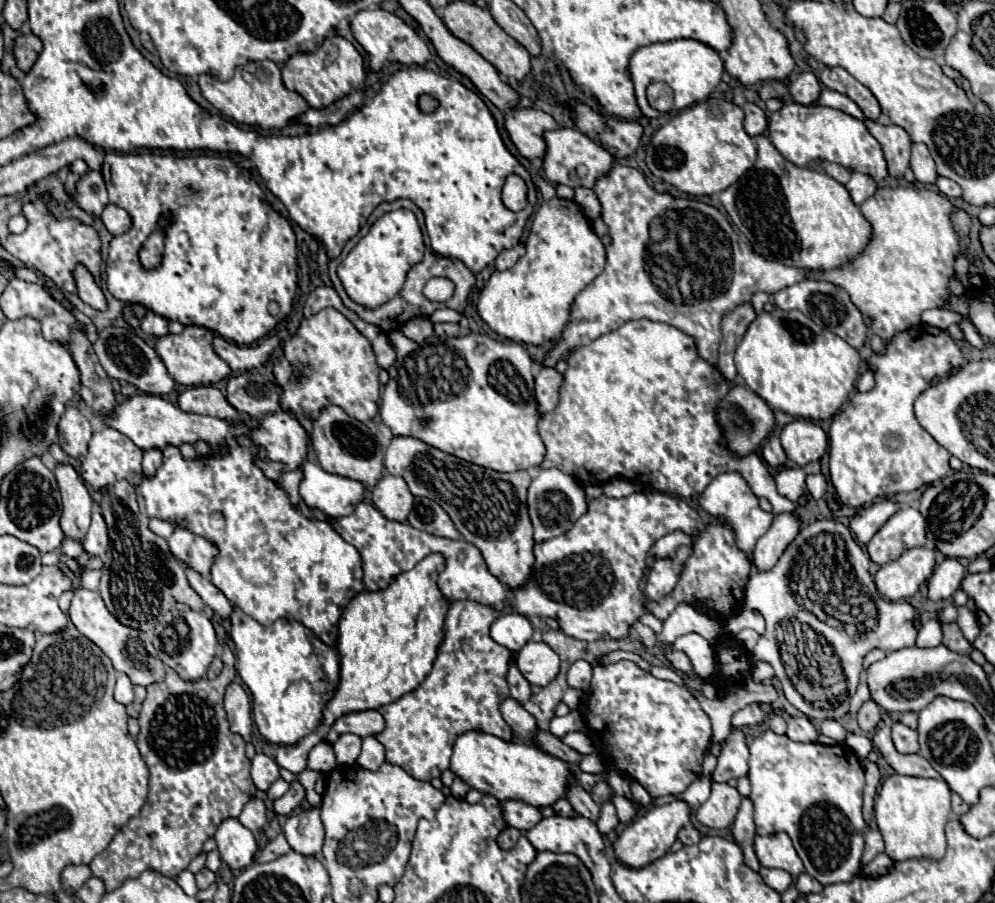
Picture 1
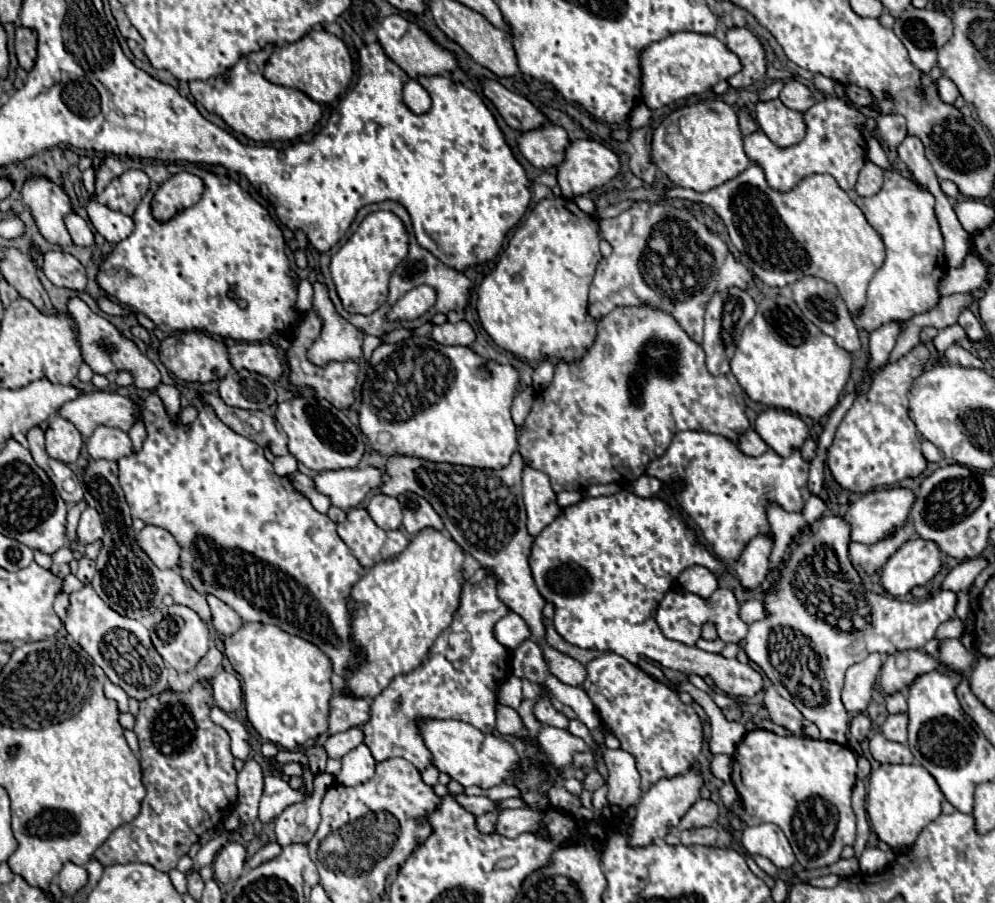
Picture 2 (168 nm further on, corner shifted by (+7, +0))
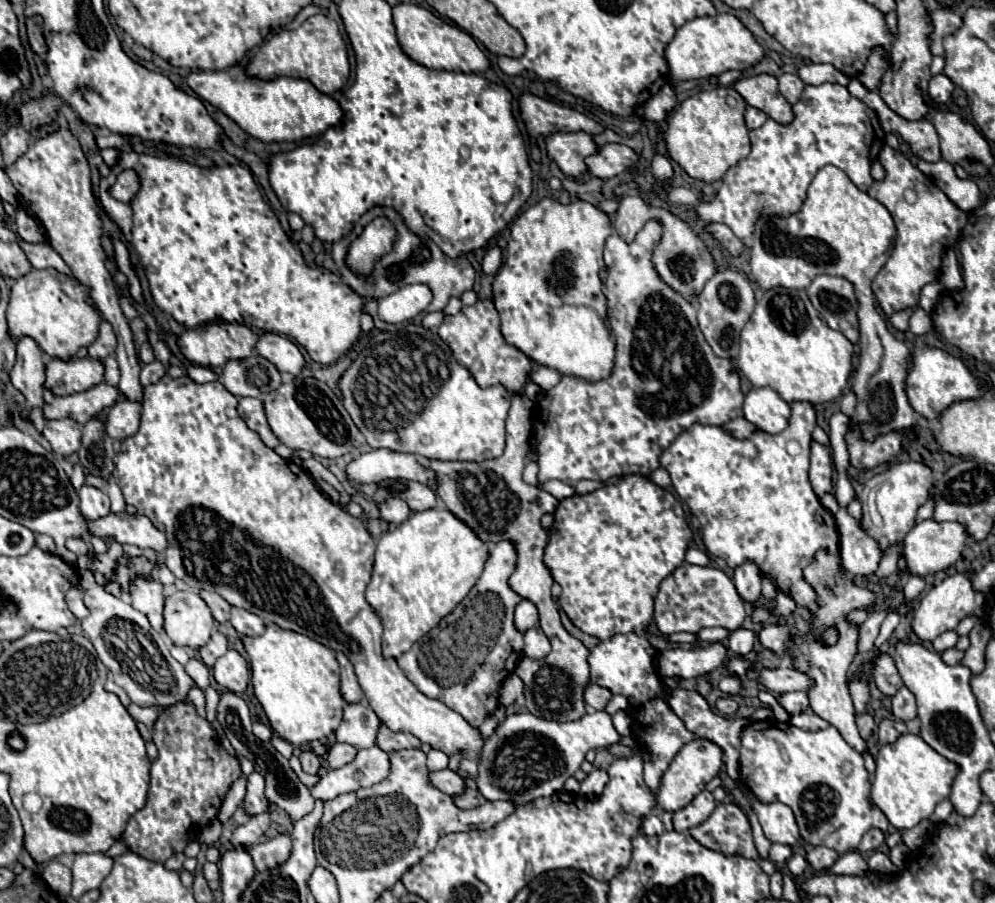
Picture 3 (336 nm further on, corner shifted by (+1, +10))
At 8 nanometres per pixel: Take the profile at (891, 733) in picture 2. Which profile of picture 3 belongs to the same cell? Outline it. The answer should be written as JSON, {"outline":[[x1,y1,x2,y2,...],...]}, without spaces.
{"outline":[[903,686,897,690,897,694,893,696,893,714,895,718,907,722,913,720,917,716,917,706,915,706,915,696]]}

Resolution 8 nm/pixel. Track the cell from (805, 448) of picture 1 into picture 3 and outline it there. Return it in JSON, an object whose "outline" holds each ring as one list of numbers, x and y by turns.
{"outline":[[753,388,743,400,743,418,757,430,767,434,779,434,787,428,791,408,771,388]]}

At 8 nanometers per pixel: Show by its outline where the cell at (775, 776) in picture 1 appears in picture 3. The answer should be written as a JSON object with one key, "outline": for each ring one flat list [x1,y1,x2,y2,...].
{"outline":[[763,720,763,722,747,724,741,734,739,774,741,774,741,782,761,802,777,800,787,804,797,818,801,838,811,846,819,846,819,840,821,840,823,846,839,854,845,854,855,850,863,834,869,832,871,828,879,828,881,832,887,832,889,828,885,814,869,798,871,782,869,782,869,772,863,766,863,756,855,752,833,726,821,732,803,732,793,724,779,722,779,720]]}

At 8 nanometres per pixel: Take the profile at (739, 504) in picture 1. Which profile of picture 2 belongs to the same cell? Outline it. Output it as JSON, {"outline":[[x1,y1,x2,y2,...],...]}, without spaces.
{"outline":[[679,432,665,456,647,466,647,474,661,482,677,478,685,482,685,490,677,492,675,498,703,530,703,536,713,544,717,558,723,562,735,562,753,536,771,532,765,502,773,500,787,512,799,512,811,498,807,490,809,464,801,458,799,450,793,450,789,458,781,458,773,450,751,458,725,436,707,432]]}

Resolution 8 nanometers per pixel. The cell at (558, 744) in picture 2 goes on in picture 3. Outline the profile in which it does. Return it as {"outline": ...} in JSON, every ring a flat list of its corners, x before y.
{"outline":[[591,710,577,722,553,722,529,712,515,712,485,740,479,754,475,784,485,800,507,800,517,806,563,790,563,782,579,770,589,750,619,742,619,734,607,712]]}

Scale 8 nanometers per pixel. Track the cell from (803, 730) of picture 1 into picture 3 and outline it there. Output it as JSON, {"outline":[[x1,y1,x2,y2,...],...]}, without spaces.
{"outline":[[787,692,781,696,779,704,789,712,789,714,801,714,809,708,809,698,807,692]]}

